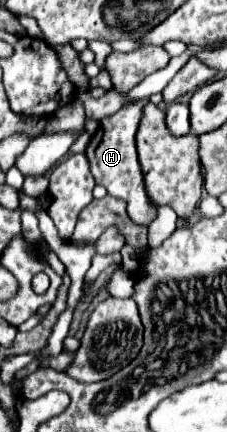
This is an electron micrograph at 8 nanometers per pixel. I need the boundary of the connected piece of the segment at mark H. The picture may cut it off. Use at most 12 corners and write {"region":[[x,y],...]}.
{"region":[[145,104],[103,118],[85,154],[95,182],[127,202],[133,222],[157,216],[135,134]]}

